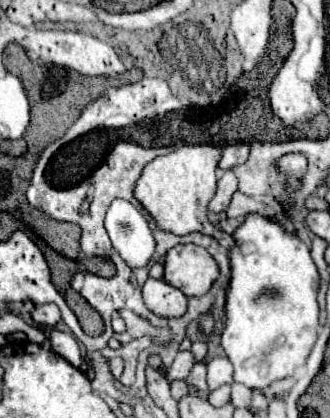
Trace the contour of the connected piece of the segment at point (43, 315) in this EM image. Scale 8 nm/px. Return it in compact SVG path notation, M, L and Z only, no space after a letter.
M41 304L41 306L35 306L33 312L33 322L37 326L55 326L59 320L61 320L61 314L59 314L59 308L55 304Z

